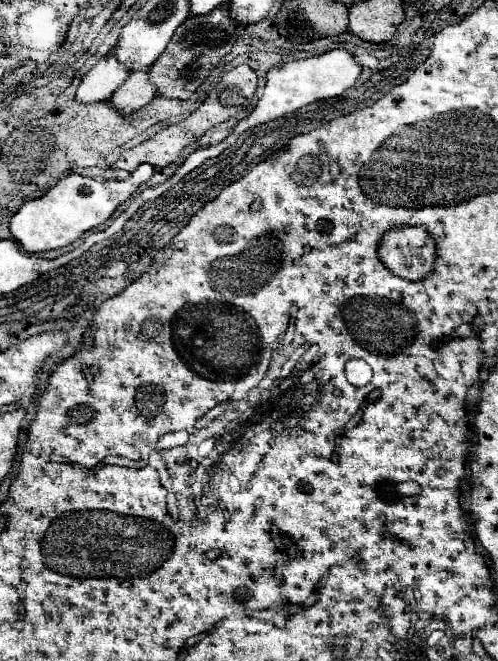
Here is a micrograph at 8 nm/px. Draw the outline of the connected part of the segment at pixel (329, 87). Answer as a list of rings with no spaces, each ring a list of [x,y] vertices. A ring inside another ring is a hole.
[[[334,49],[334,51],[328,51],[324,55],[318,55],[318,57],[308,57],[308,59],[302,59],[302,61],[292,61],[292,63],[284,63],[284,65],[276,65],[268,71],[266,75],[266,87],[264,87],[264,95],[260,97],[258,105],[254,107],[254,111],[244,117],[242,121],[238,121],[238,125],[234,127],[232,135],[222,141],[216,149],[204,149],[206,151],[206,157],[216,157],[220,151],[228,149],[234,145],[234,141],[248,129],[254,129],[256,125],[262,125],[262,123],[268,123],[272,119],[278,119],[278,117],[284,117],[288,113],[294,113],[314,101],[322,101],[322,99],[330,99],[330,97],[338,97],[342,95],[348,87],[354,85],[354,81],[358,79],[362,67],[352,59],[352,55],[344,49]]]

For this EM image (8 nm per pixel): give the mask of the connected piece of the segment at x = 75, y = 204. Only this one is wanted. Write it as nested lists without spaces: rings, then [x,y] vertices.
[[[140,165],[128,179],[124,181],[96,181],[90,177],[82,177],[78,173],[70,173],[68,177],[60,179],[46,195],[28,201],[22,205],[10,219],[12,237],[28,251],[40,253],[50,249],[60,249],[74,243],[82,233],[106,223],[118,205],[128,201],[140,187],[150,181],[154,175],[152,165]]]

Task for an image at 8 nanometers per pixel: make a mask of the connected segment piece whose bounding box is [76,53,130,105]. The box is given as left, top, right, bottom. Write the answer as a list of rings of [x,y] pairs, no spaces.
[[[108,53],[84,75],[76,91],[76,101],[84,105],[108,101],[112,93],[128,79],[128,75],[130,71],[124,71],[124,67],[116,63],[114,53]]]

